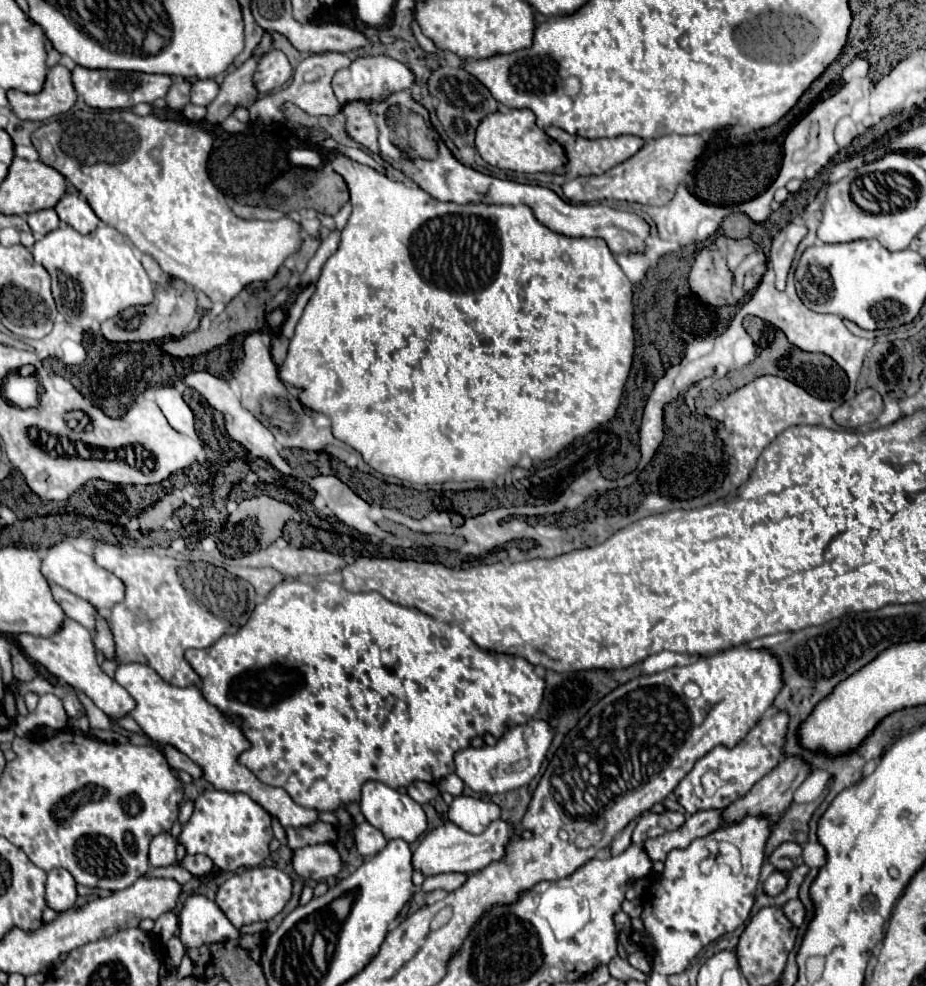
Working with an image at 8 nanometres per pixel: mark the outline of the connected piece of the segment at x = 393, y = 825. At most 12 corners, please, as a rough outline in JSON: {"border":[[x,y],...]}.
{"border":[[379,781],[365,783],[361,813],[387,839],[413,843],[423,807]]}

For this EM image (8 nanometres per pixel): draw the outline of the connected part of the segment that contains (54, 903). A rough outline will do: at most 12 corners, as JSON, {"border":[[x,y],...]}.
{"border":[[65,869],[47,873],[47,907],[61,913],[75,905],[75,879]]}

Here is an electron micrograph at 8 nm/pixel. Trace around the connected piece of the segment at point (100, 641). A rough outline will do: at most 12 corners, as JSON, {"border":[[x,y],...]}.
{"border":[[101,615],[101,627],[93,633],[93,643],[105,657],[115,653],[113,635]]}

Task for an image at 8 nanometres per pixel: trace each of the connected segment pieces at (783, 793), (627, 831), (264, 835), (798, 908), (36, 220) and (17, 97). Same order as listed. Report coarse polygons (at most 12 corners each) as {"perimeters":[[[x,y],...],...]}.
{"perimeters":[[[801,757],[783,759],[747,795],[723,811],[725,823],[747,815],[777,821],[809,777]],[[635,821],[615,837],[611,855],[619,855],[631,845]],[[203,791],[177,843],[239,871],[269,857],[271,817],[245,793]],[[799,899],[783,905],[791,923],[803,925],[805,905]],[[55,209],[27,215],[33,233],[47,235],[59,227]],[[49,69],[41,93],[11,89],[7,97],[23,121],[67,113],[77,101],[71,71]]]}

